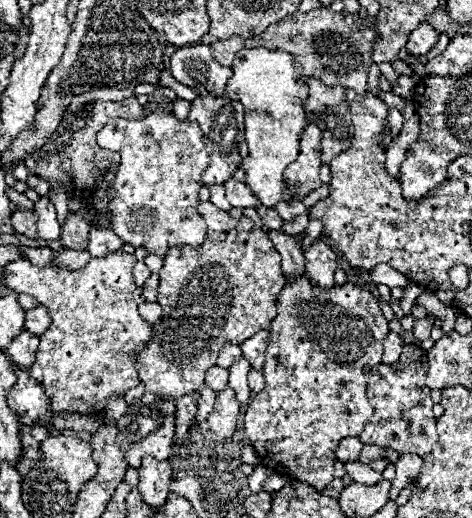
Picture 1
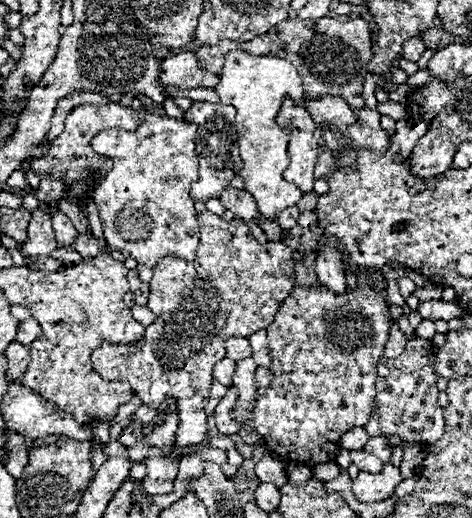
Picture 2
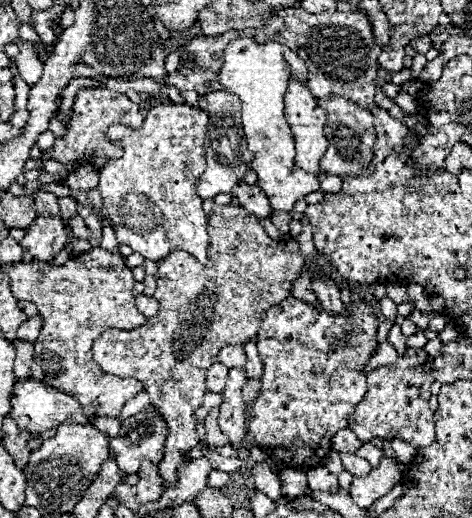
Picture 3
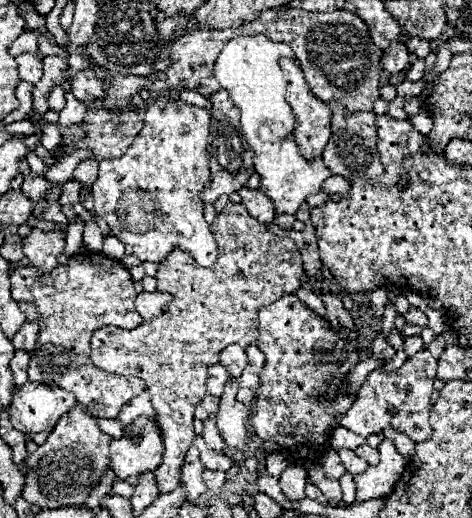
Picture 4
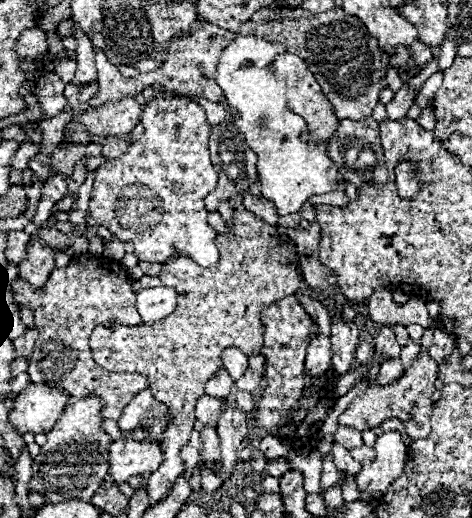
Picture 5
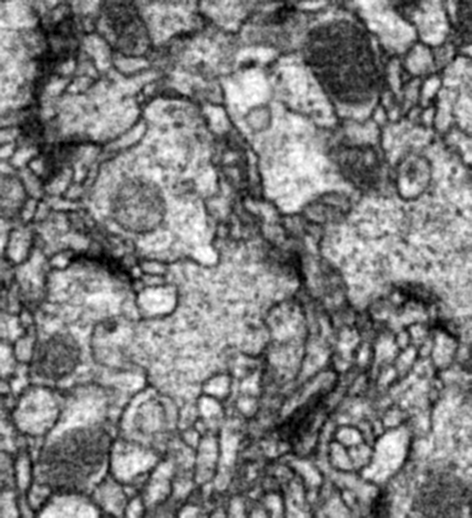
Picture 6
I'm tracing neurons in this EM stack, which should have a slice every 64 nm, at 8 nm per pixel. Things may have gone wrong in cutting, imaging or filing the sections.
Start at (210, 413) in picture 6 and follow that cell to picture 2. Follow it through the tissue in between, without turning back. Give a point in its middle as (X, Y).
(218, 391)

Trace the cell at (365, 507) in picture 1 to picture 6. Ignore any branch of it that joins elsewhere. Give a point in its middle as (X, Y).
(391, 450)

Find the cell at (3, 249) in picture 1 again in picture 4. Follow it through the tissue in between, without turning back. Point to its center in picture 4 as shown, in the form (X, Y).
(12, 250)

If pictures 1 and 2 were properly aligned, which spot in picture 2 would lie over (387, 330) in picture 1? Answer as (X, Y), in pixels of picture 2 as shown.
(394, 322)

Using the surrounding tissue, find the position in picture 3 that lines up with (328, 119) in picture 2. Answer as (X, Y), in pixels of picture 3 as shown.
(335, 111)

